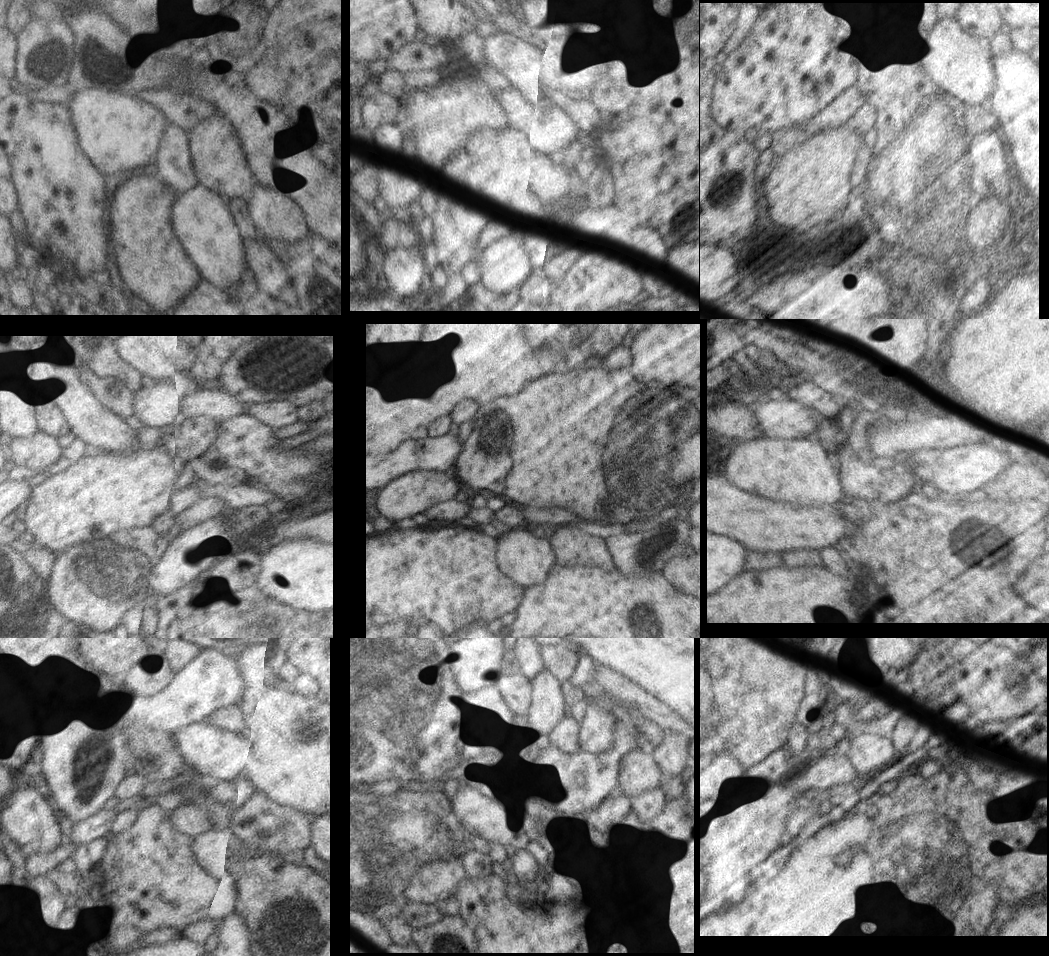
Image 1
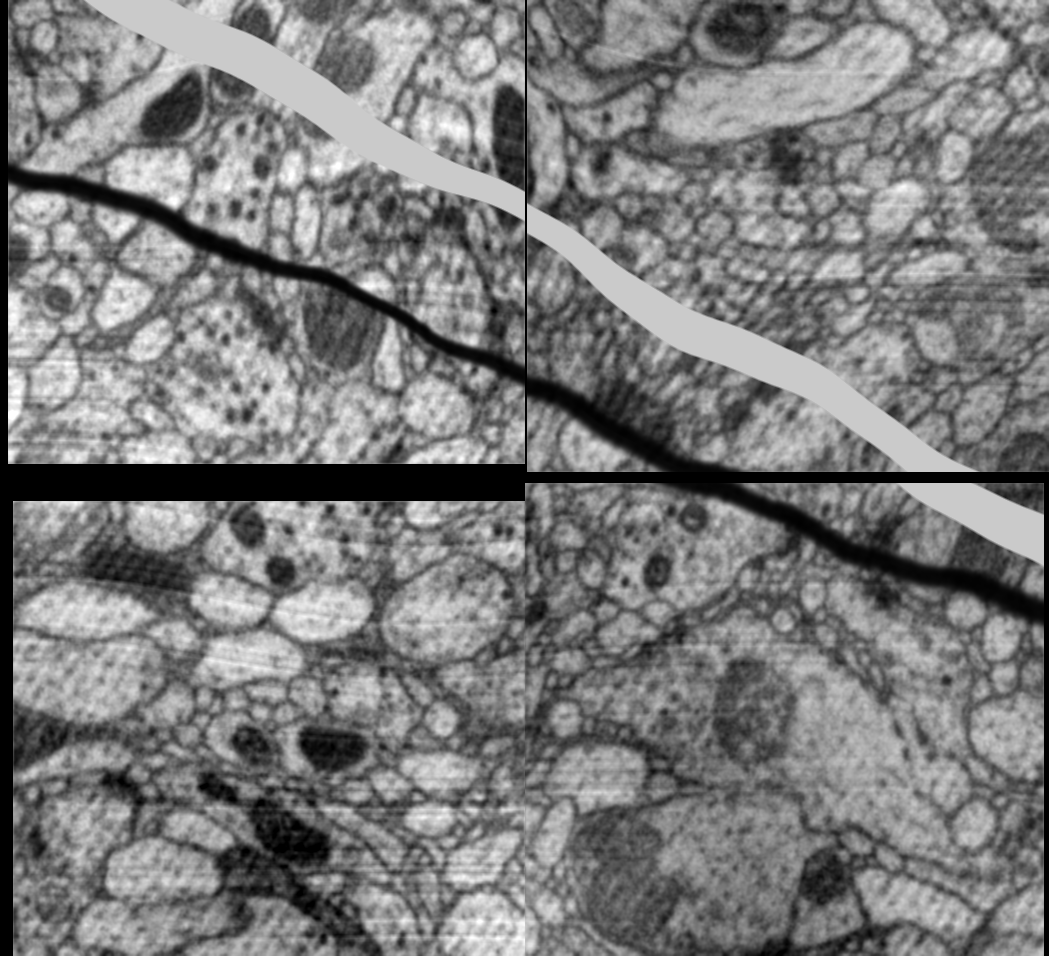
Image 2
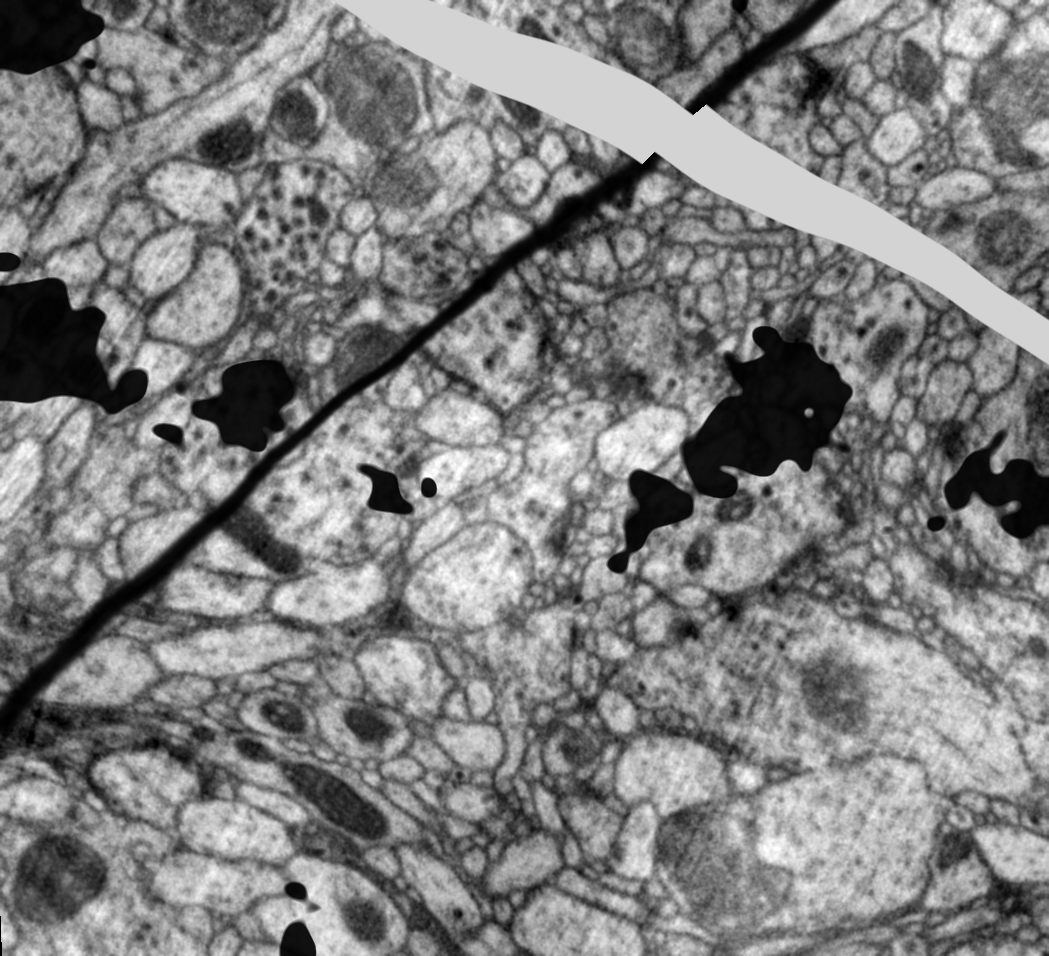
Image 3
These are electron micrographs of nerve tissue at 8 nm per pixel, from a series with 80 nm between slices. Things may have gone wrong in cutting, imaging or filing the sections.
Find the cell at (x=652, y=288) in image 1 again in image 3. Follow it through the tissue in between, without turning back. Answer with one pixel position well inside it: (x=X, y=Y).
(x=342, y=674)

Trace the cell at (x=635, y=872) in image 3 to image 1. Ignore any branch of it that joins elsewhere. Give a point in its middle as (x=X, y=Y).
(x=12, y=400)

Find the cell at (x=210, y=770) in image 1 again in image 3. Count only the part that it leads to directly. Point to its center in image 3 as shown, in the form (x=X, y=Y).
(x=496, y=232)

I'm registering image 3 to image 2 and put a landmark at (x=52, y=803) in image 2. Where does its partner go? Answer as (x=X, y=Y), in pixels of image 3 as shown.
(x=110, y=769)

